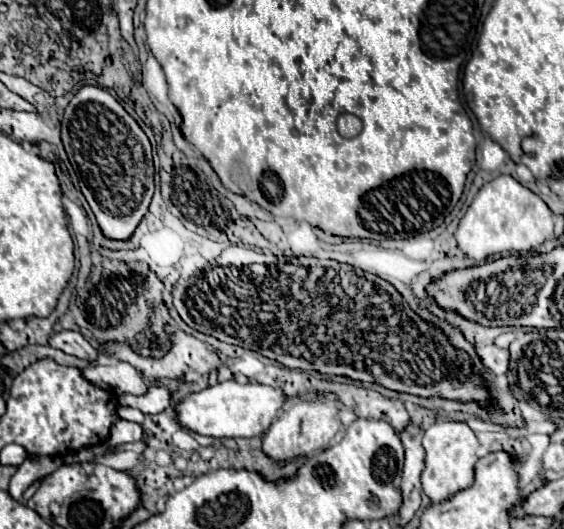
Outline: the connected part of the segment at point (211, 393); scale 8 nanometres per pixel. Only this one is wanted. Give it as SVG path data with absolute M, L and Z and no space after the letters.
M237 381L217 383L207 387L199 393L191 393L177 405L179 421L199 435L211 437L259 437L265 435L271 427L273 419L287 403L287 397L281 389L261 385L261 383L247 383L239 385Z

